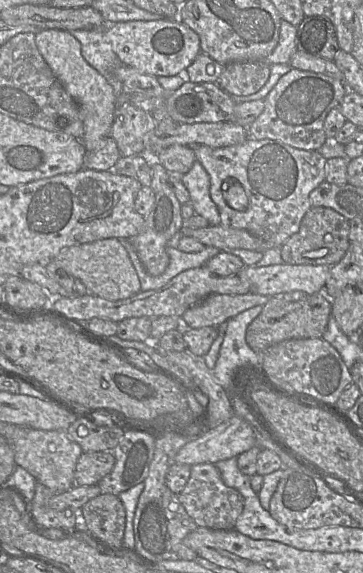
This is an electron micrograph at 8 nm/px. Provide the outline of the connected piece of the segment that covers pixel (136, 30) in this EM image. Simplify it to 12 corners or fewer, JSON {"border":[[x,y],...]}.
{"border":[[178,19],[108,24],[121,64],[177,75],[201,52]]}

